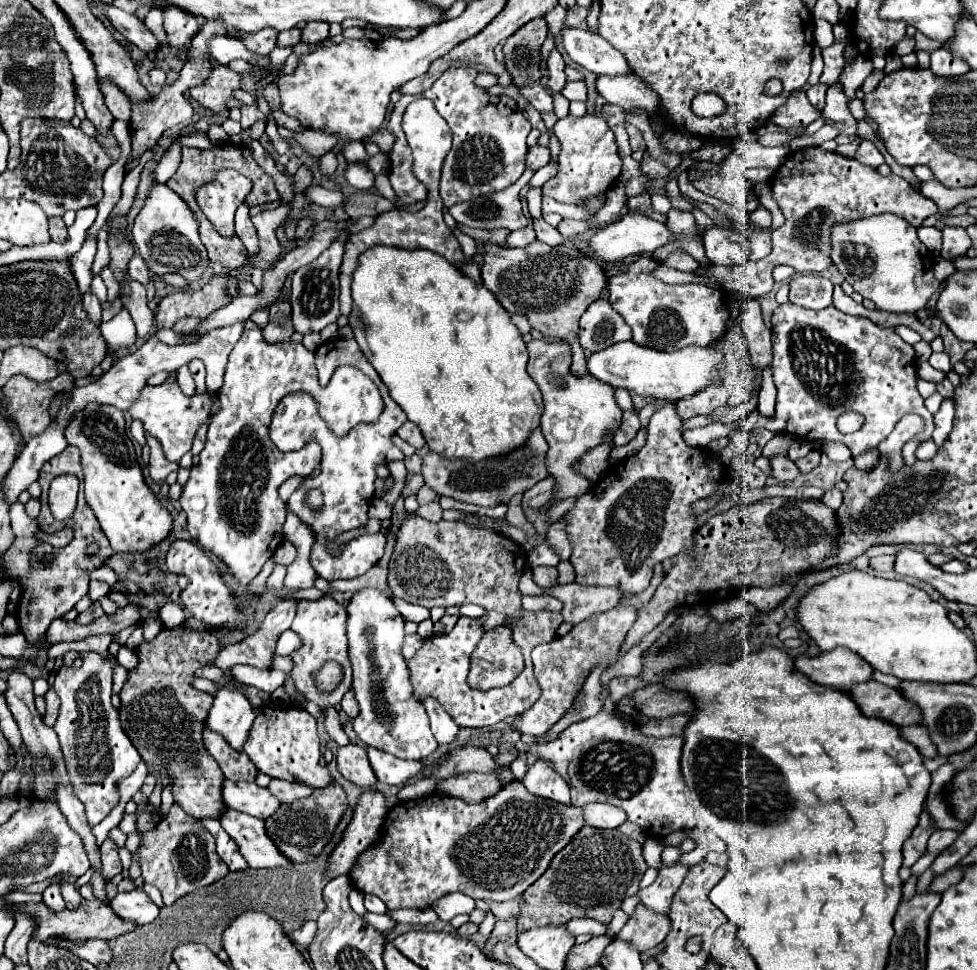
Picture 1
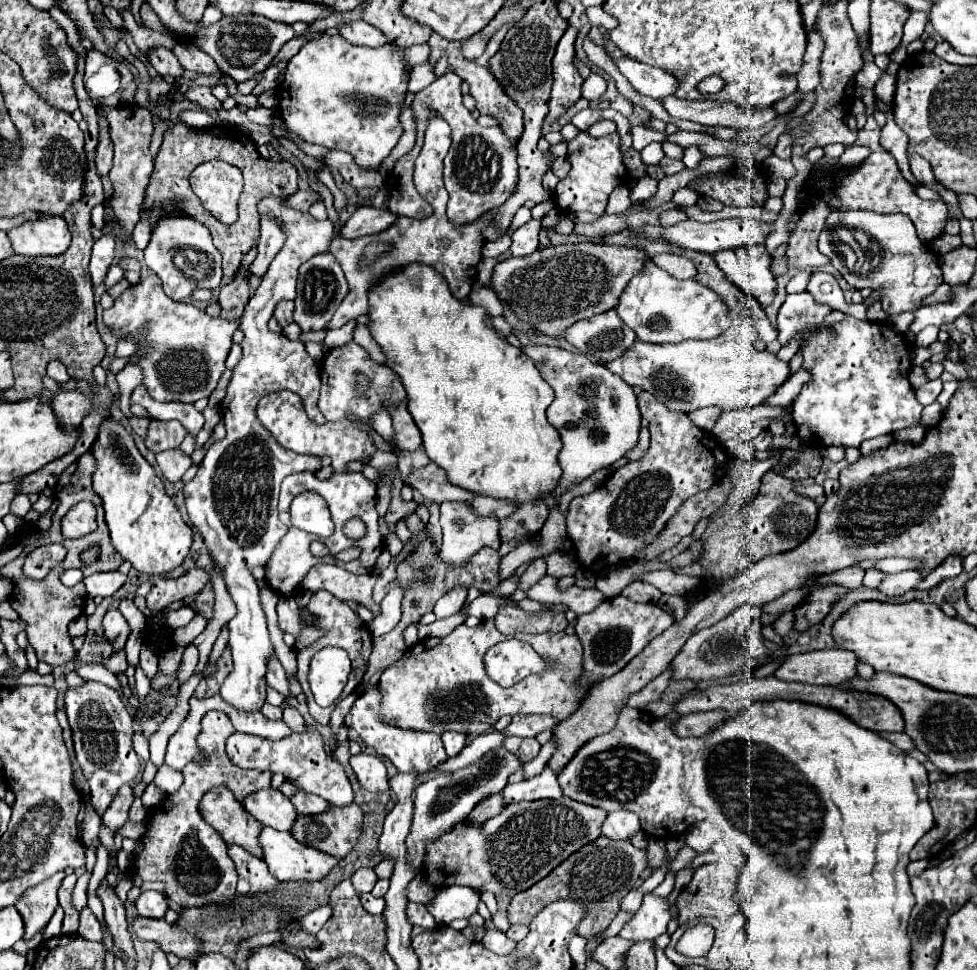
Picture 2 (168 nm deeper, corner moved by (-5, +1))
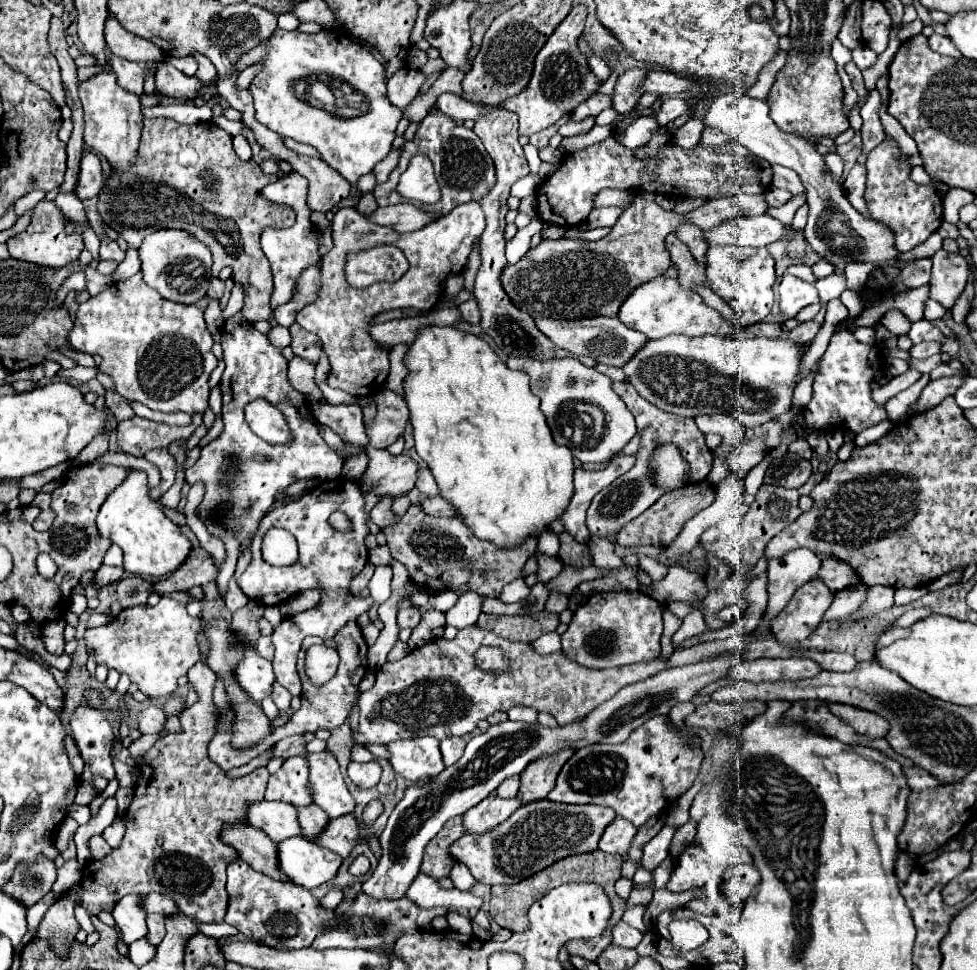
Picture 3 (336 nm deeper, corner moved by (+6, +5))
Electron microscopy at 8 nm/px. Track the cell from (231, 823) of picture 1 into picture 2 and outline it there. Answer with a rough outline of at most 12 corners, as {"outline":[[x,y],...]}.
{"outline":[[262,828],[264,862],[280,882],[322,880],[340,858],[290,832]]}

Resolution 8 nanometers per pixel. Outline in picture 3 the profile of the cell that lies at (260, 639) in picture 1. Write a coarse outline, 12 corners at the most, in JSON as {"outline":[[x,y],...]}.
{"outline":[[273,684],[271,698],[279,710],[287,710],[291,694],[279,684]]}

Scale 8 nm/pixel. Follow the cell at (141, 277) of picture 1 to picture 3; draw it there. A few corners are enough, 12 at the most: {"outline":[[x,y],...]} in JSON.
{"outline":[[101,240],[101,260],[123,262],[125,252],[115,240]]}

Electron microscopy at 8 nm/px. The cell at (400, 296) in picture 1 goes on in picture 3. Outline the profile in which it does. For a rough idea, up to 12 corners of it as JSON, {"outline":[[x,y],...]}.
{"outline":[[421,326],[415,450],[477,538],[545,530],[573,494],[525,372]]}

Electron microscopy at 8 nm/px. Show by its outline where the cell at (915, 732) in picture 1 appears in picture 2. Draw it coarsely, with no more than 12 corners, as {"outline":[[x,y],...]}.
{"outline":[[882,734],[884,740],[892,742],[900,750],[916,748],[908,734]]}

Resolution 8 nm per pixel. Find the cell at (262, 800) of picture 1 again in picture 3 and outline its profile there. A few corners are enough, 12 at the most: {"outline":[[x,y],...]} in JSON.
{"outline":[[251,802],[247,822],[273,840],[299,836],[295,806]]}

